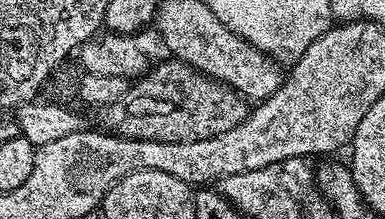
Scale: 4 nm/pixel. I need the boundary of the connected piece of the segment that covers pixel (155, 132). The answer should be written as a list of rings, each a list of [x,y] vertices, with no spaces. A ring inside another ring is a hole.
[[[175,58],[158,69],[147,71],[137,81],[138,89],[129,90],[119,101],[101,114],[107,129],[115,136],[129,140],[152,142],[196,142],[200,138],[216,138],[224,130],[232,130],[246,117],[248,104],[233,89],[212,77],[203,76],[193,66]]]

